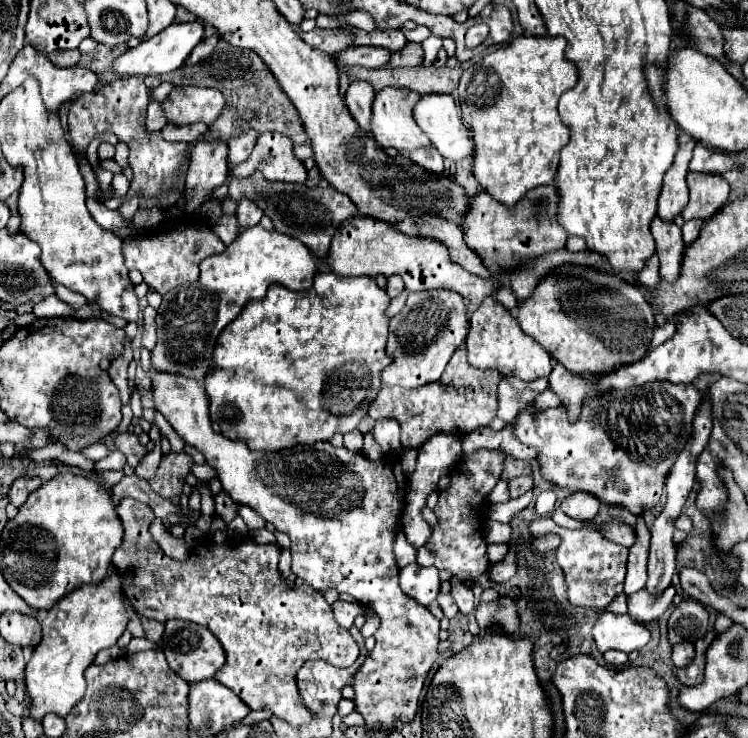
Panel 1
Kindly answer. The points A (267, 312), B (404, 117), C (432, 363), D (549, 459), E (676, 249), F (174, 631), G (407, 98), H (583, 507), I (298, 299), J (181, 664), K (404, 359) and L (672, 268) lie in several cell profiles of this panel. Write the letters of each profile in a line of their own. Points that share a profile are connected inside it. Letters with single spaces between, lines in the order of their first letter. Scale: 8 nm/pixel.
A I
B G
C K
D
E L
F J
H

